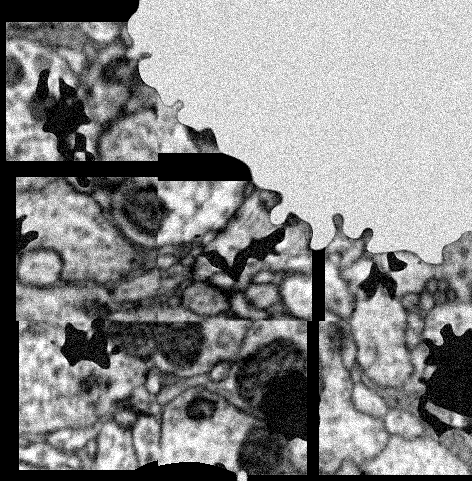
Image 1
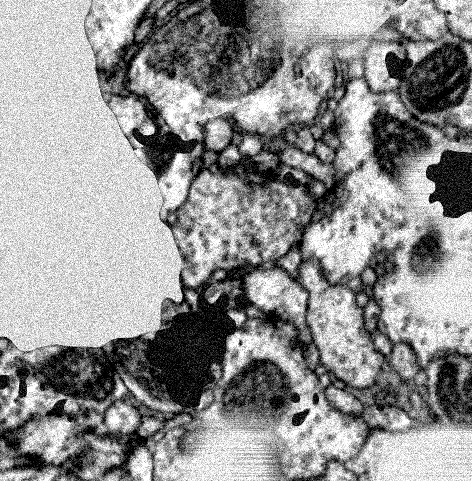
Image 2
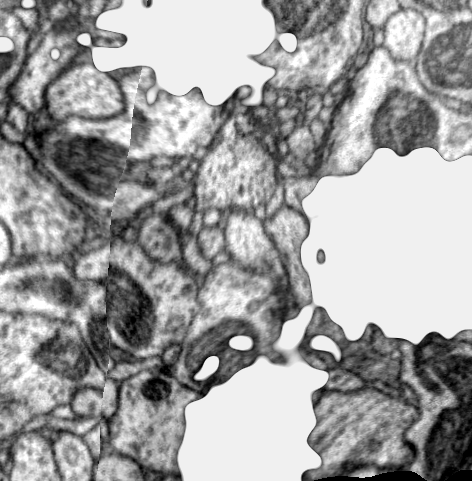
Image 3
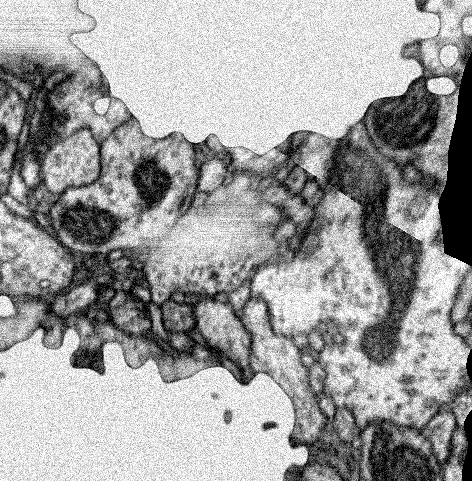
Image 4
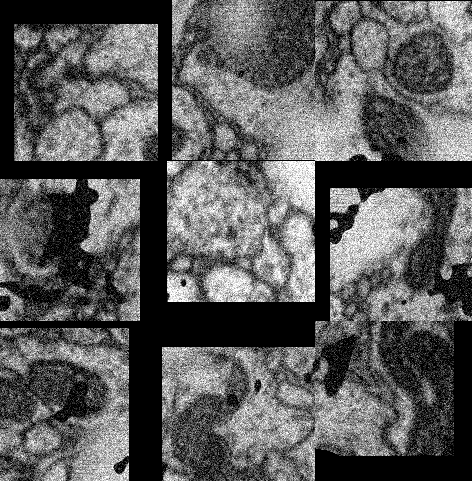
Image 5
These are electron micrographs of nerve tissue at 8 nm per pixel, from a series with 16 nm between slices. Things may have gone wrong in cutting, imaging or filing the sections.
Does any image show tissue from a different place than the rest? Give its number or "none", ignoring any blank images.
none

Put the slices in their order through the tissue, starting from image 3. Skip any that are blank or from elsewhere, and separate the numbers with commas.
3, 1, 5, 4, 2

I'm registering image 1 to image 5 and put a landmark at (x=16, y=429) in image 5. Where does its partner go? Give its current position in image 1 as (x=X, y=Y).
(x=140, y=368)

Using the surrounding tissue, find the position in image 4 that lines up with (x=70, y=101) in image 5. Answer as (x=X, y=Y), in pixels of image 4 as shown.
(x=80, y=121)

